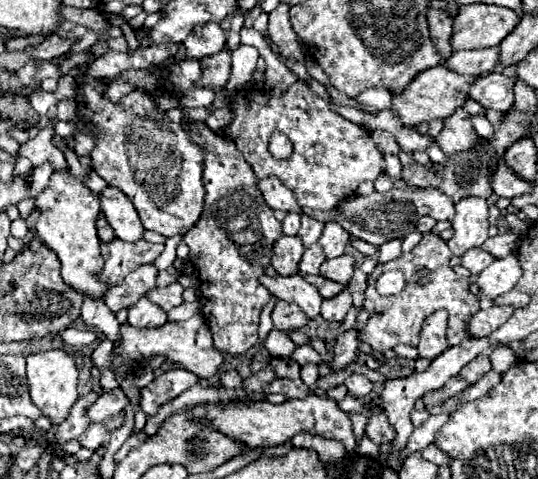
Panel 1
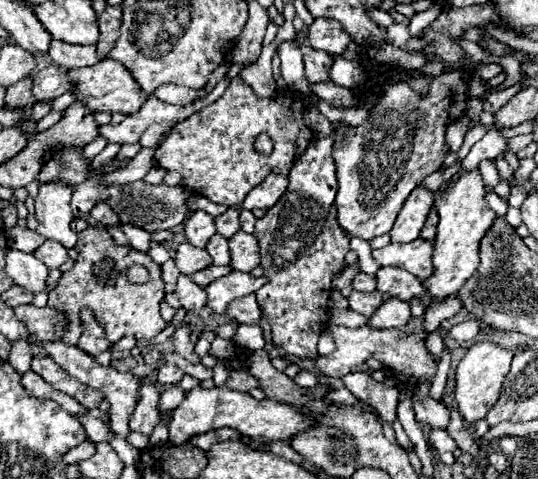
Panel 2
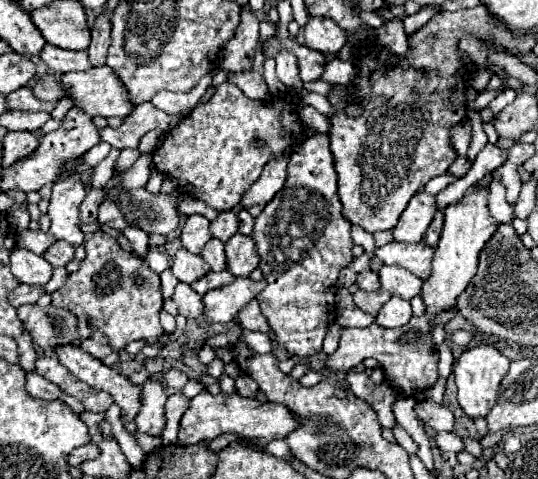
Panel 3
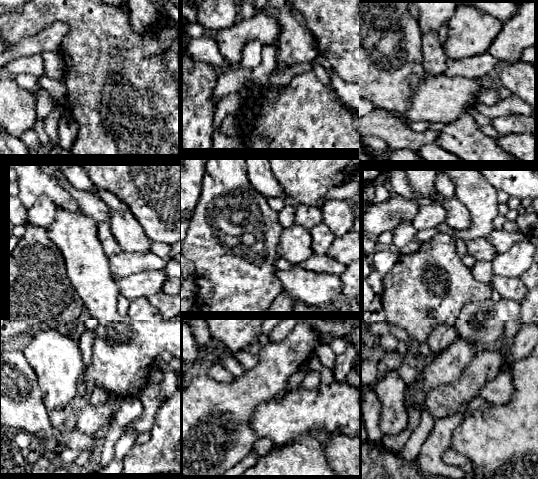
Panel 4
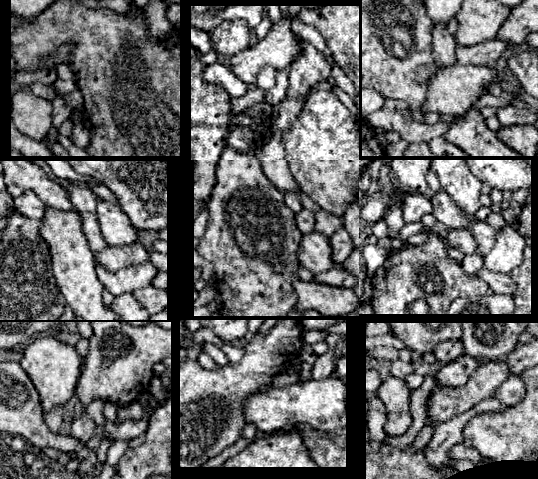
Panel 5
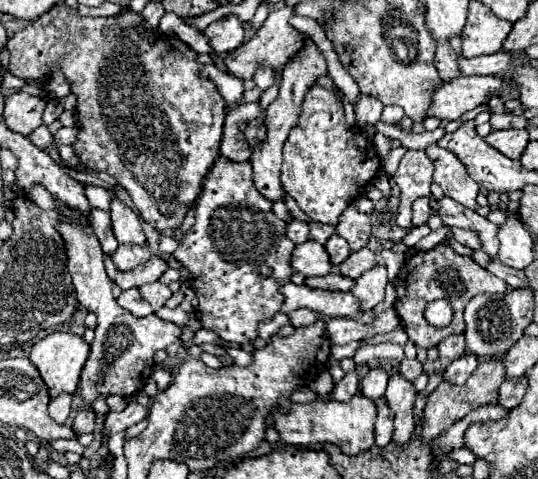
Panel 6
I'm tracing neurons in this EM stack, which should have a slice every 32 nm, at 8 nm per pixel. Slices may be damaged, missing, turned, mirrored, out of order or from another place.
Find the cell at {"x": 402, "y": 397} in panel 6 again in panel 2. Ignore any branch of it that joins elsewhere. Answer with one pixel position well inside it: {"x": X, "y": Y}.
{"x": 144, "y": 417}

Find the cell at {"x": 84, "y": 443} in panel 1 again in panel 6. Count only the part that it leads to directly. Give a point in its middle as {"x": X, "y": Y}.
{"x": 9, "y": 389}

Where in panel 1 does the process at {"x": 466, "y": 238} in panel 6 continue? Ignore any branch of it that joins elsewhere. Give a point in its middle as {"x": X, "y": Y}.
{"x": 476, "y": 260}

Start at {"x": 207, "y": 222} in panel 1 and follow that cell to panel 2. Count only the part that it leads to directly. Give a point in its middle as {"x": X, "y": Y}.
{"x": 300, "y": 249}

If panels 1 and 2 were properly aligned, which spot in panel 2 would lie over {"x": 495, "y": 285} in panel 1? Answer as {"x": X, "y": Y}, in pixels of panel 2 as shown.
{"x": 32, "y": 282}

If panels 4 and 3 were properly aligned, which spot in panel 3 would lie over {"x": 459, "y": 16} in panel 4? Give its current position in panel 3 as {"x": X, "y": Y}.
{"x": 73, "y": 7}

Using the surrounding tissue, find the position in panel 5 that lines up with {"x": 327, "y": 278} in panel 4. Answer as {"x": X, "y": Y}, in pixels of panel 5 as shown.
{"x": 340, "y": 292}

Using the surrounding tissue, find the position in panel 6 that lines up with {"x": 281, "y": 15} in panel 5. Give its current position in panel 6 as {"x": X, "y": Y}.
{"x": 276, "y": 9}

